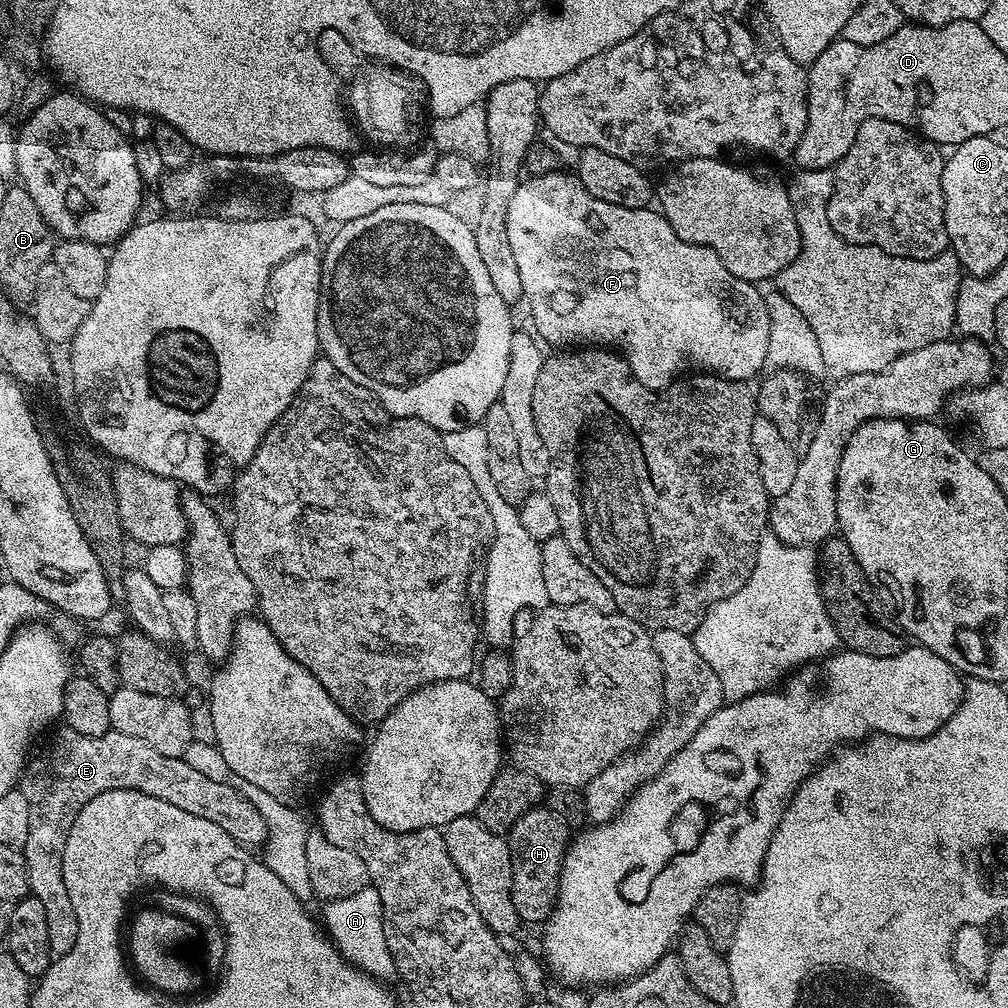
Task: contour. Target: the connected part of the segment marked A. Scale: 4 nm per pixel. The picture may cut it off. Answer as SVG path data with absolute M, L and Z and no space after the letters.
M365 885L362 890L349 898L329 900L320 913L325 931L328 932L340 954L349 963L379 980L395 977L395 964L389 947L386 945L384 921L381 914L381 899L372 885Z

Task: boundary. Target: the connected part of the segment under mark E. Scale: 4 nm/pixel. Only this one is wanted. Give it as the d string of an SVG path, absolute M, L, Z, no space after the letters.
M61 727L61 732L52 740L52 749L48 756L33 755L24 765L24 774L20 777L18 790L30 802L30 834L26 834L26 842L22 849L26 862L26 878L28 891L38 902L42 902L42 910L46 910L46 922L53 926L59 924L75 925L74 910L70 906L70 896L66 894L66 886L62 882L62 850L66 846L66 834L78 818L82 806L90 802L98 794L106 794L106 790L138 790L142 794L150 794L150 798L162 798L162 802L170 802L170 806L178 806L178 810L186 810L186 814L198 814L198 818L207 818L214 826L222 826L230 838L234 838L241 846L263 845L268 838L268 826L255 809L234 786L214 782L206 778L201 771L179 756L163 756L154 750L142 738L134 738L130 734L122 734L109 730L101 736L83 736L72 728Z

